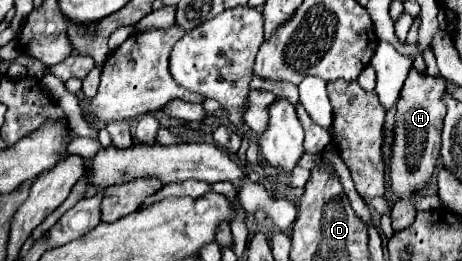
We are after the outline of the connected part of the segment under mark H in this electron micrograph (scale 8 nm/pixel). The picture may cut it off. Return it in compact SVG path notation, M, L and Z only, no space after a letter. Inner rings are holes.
M412 68L408 74L404 88L398 98L398 112L396 112L396 140L392 148L392 162L390 162L390 181L392 191L396 196L394 210L390 214L394 232L408 228L414 222L416 210L412 196L422 190L436 166L436 158L440 154L442 144L442 120L446 116L446 106L442 102L442 94L446 92L446 80L434 78L428 74L420 74Z

